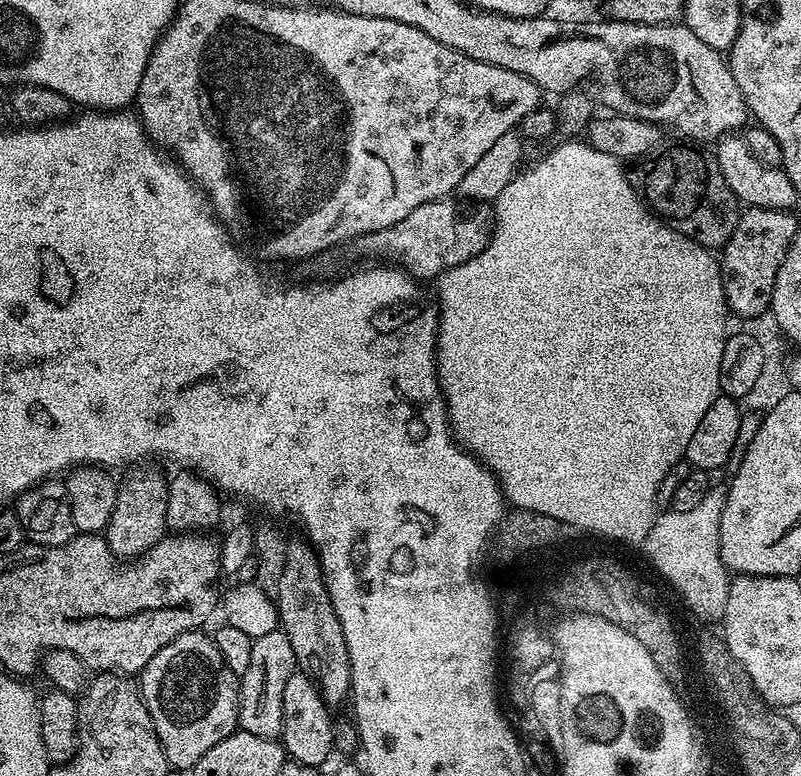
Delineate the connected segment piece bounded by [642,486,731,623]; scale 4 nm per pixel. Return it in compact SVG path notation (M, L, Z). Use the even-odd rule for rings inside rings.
M711 487L694 510L663 511L647 538L642 541L651 564L680 594L689 610L700 620L721 621L729 598L730 574L721 562L721 518L727 493L723 487Z

